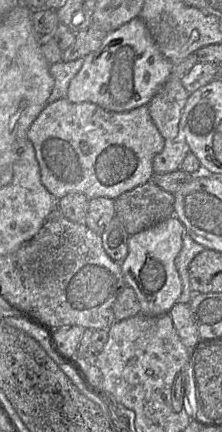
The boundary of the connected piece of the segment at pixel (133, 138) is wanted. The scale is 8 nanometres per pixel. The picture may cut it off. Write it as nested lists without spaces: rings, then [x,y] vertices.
[[[62,98],[45,106],[27,135],[35,150],[41,182],[56,199],[78,192],[89,200],[97,197],[115,200],[123,193],[151,181],[154,175],[153,158],[164,148],[164,138],[151,119],[148,105],[128,112],[112,112],[91,102],[71,103]]]

